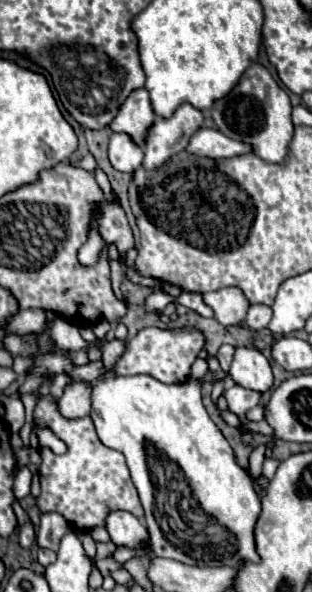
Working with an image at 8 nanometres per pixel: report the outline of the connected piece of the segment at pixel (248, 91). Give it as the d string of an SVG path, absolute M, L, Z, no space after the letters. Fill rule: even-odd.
M254 63L246 75L242 75L238 87L226 95L226 99L220 99L212 107L212 119L216 121L218 129L224 135L230 135L232 139L242 139L246 143L252 143L254 153L268 161L268 163L284 163L290 153L290 141L294 133L294 125L290 121L292 105L288 95L276 85L268 69Z

